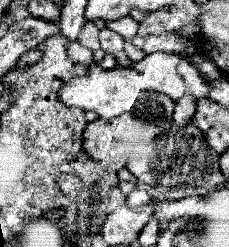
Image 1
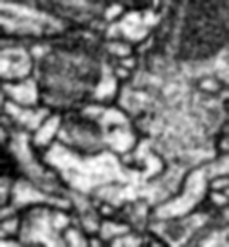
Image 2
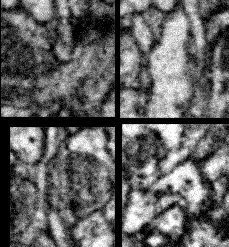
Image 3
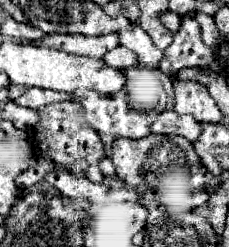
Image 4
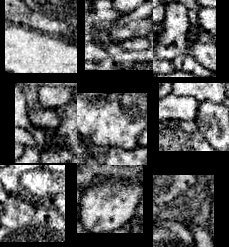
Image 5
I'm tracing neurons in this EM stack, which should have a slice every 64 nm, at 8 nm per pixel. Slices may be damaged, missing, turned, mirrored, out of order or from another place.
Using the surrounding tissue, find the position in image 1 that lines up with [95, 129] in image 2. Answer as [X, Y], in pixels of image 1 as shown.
[139, 112]

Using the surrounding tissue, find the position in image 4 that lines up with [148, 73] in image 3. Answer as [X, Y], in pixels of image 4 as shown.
[71, 93]

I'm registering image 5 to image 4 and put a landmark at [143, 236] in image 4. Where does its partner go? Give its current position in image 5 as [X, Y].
[133, 222]

